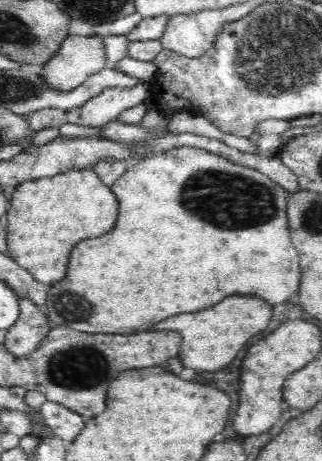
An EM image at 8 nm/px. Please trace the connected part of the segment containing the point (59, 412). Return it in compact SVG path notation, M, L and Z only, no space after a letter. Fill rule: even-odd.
M46 401L40 410L43 422L53 434L63 439L68 445L72 443L75 437L84 429L86 417L68 409L64 405Z

